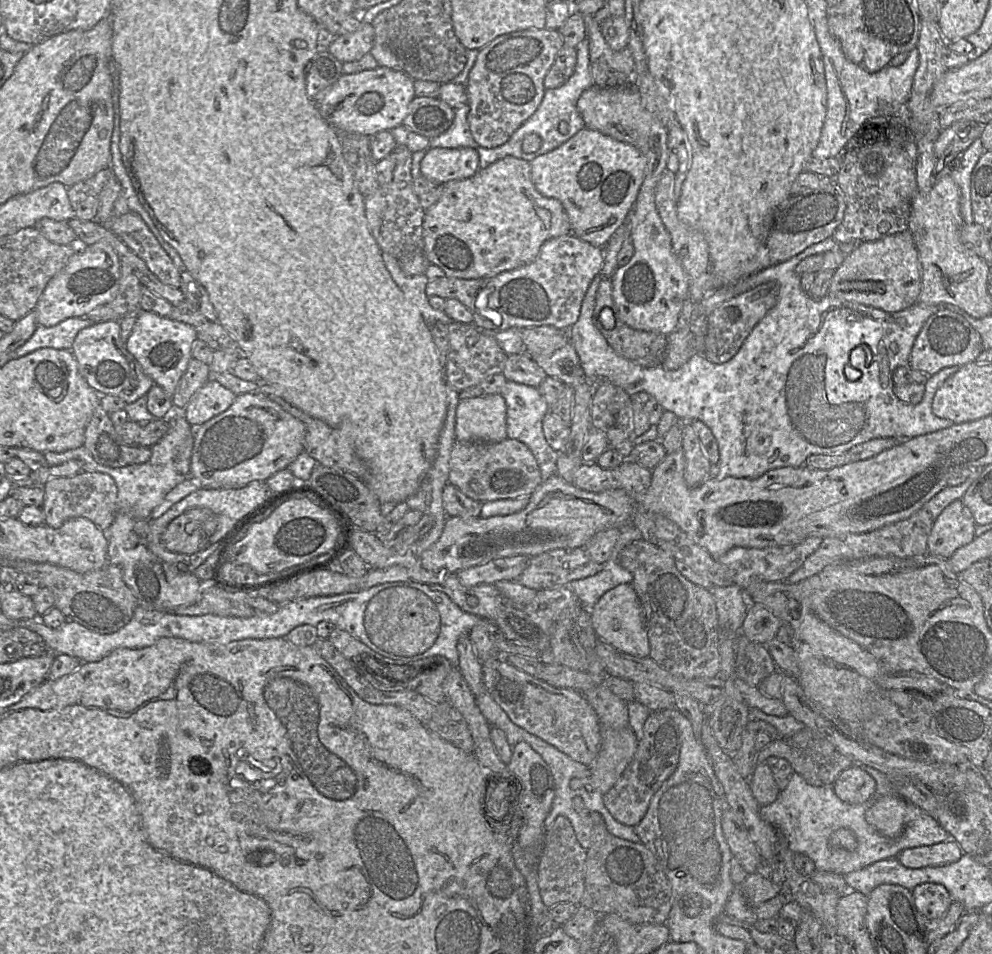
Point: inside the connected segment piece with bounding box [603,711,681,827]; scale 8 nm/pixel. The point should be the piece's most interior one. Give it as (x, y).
(656, 758)

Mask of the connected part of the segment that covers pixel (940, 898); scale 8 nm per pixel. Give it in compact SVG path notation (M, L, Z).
M938 883L917 885L912 894L918 911L928 919L942 917L953 901L947 889Z

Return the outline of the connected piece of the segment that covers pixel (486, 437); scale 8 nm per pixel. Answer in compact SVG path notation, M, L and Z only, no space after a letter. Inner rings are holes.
M500 394L461 399L456 409L456 440L501 442L508 438L506 420L506 402Z

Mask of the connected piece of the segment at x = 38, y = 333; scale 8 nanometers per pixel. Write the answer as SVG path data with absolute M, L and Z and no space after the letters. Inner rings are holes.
M73 317L51 327L37 325L33 335L22 346L9 354L7 362L42 348L71 350L77 333L93 323L96 322L84 317Z

